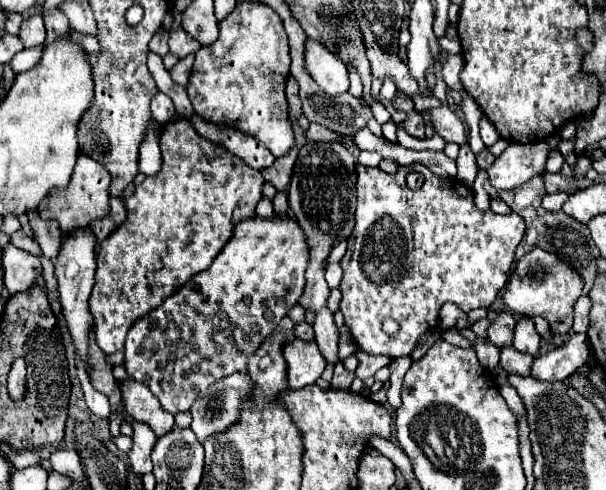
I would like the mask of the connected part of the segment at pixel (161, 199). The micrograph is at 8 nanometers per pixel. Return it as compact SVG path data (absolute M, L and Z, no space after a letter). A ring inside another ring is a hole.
M180 118L176 122L168 122L160 136L160 150L164 160L162 172L154 178L144 178L144 182L136 186L134 194L124 200L128 210L126 222L100 244L96 254L98 270L90 296L90 312L94 316L96 344L104 354L122 350L132 322L160 306L164 298L182 288L194 274L206 270L232 236L234 212L236 222L252 218L254 208L262 198L260 188L264 178L260 170L250 168L244 160L230 154L222 144L214 144L200 136L190 120Z

